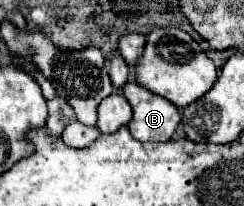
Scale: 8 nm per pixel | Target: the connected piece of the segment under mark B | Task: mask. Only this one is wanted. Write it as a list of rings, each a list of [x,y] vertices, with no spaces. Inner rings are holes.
[[[136,81],[124,85],[122,93],[134,111],[134,117],[128,123],[128,129],[134,139],[168,141],[172,137],[180,123],[180,113],[170,101],[150,93]]]

